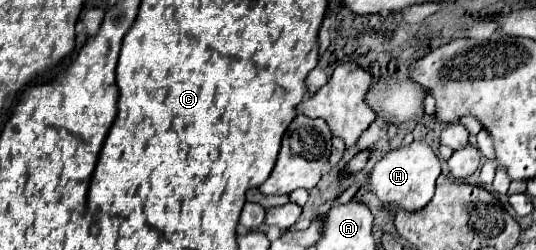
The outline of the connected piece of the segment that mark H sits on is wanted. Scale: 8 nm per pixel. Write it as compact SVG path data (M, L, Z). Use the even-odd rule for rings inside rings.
M412 141L410 145L402 145L398 149L388 151L374 165L370 181L374 187L374 195L382 203L388 203L392 213L396 213L398 209L406 209L408 213L414 213L426 207L426 203L432 199L434 185L440 173L442 173L442 163L432 151L432 147L426 141Z

